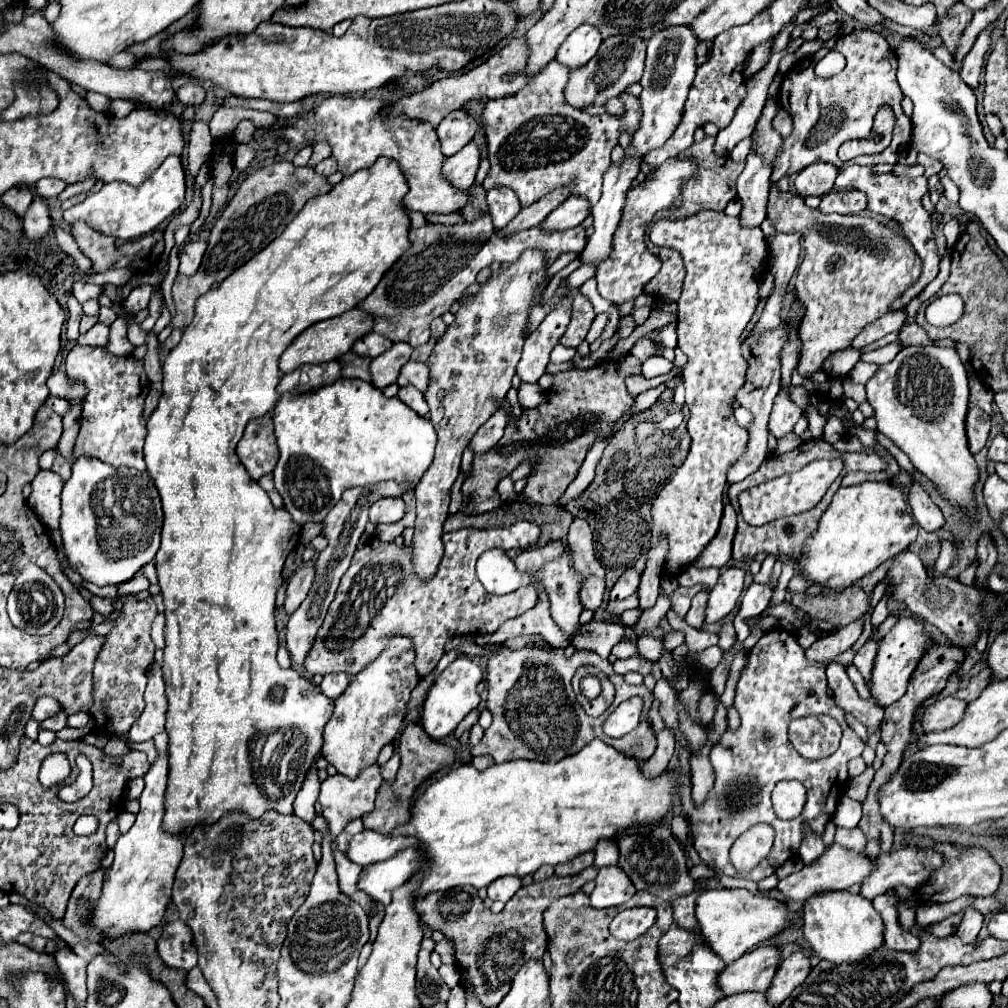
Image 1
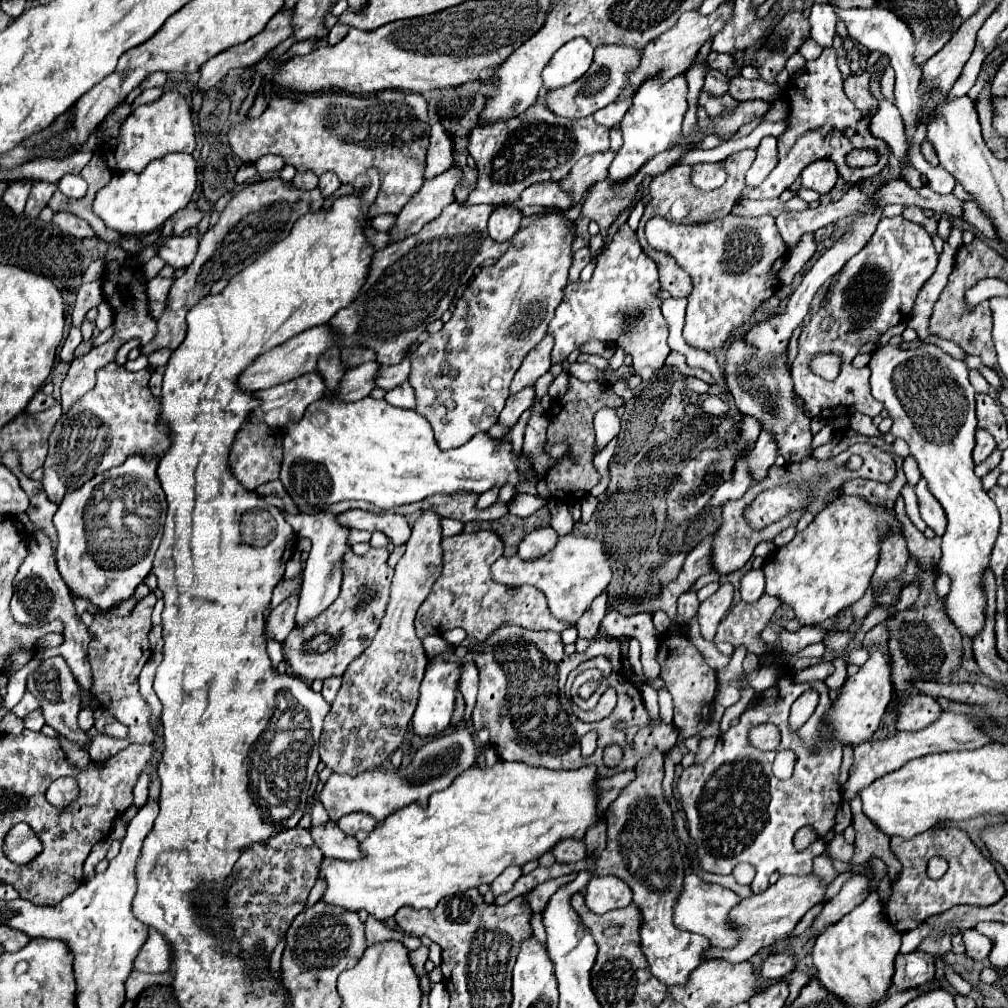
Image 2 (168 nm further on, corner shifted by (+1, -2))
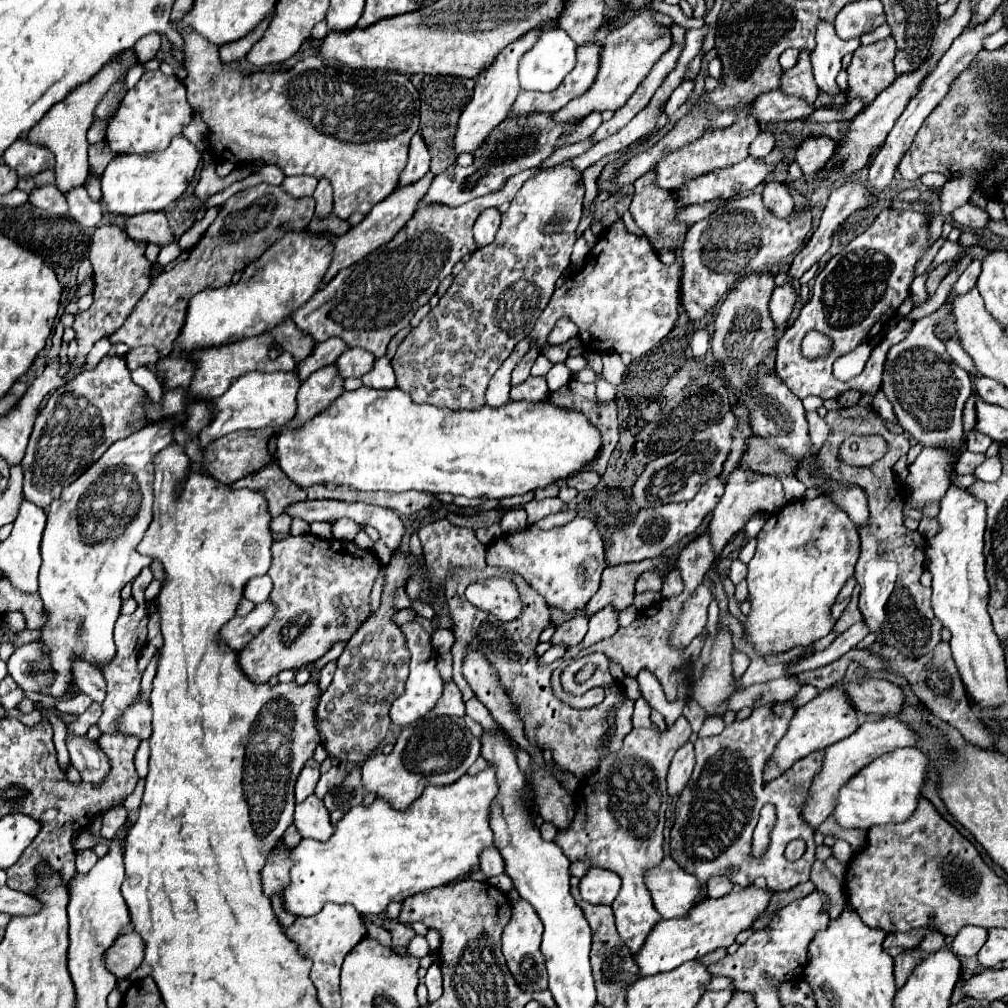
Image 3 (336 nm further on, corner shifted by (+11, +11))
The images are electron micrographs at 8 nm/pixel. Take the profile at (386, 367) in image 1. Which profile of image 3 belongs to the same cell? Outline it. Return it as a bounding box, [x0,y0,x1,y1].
[293,363,343,425]

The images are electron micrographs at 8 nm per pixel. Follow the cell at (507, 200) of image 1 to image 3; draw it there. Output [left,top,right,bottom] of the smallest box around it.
[475,207,501,247]

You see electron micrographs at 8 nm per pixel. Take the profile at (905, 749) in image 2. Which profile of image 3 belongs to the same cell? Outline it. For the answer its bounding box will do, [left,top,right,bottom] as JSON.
[803,717,921,827]

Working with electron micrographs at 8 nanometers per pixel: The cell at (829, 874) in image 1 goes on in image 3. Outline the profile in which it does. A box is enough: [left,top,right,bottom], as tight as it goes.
[635,885,773,977]

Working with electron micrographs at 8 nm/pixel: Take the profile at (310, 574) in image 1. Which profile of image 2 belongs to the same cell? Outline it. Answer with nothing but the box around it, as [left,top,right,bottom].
[265,596,297,642]

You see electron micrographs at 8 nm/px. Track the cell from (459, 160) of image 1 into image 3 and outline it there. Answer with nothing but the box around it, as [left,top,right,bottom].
[323,171,435,285]

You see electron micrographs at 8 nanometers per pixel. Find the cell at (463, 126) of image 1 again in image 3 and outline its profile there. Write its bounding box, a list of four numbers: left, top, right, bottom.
[399,133,431,185]

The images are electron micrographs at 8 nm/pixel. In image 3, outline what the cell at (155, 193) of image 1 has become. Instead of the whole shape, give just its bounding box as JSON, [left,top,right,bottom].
[101,137,201,215]

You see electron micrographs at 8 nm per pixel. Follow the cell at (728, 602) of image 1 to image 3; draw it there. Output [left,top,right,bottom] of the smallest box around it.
[673,583,713,647]

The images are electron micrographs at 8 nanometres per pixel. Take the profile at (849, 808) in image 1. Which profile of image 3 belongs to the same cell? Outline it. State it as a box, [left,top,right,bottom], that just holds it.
[833,841,851,863]

